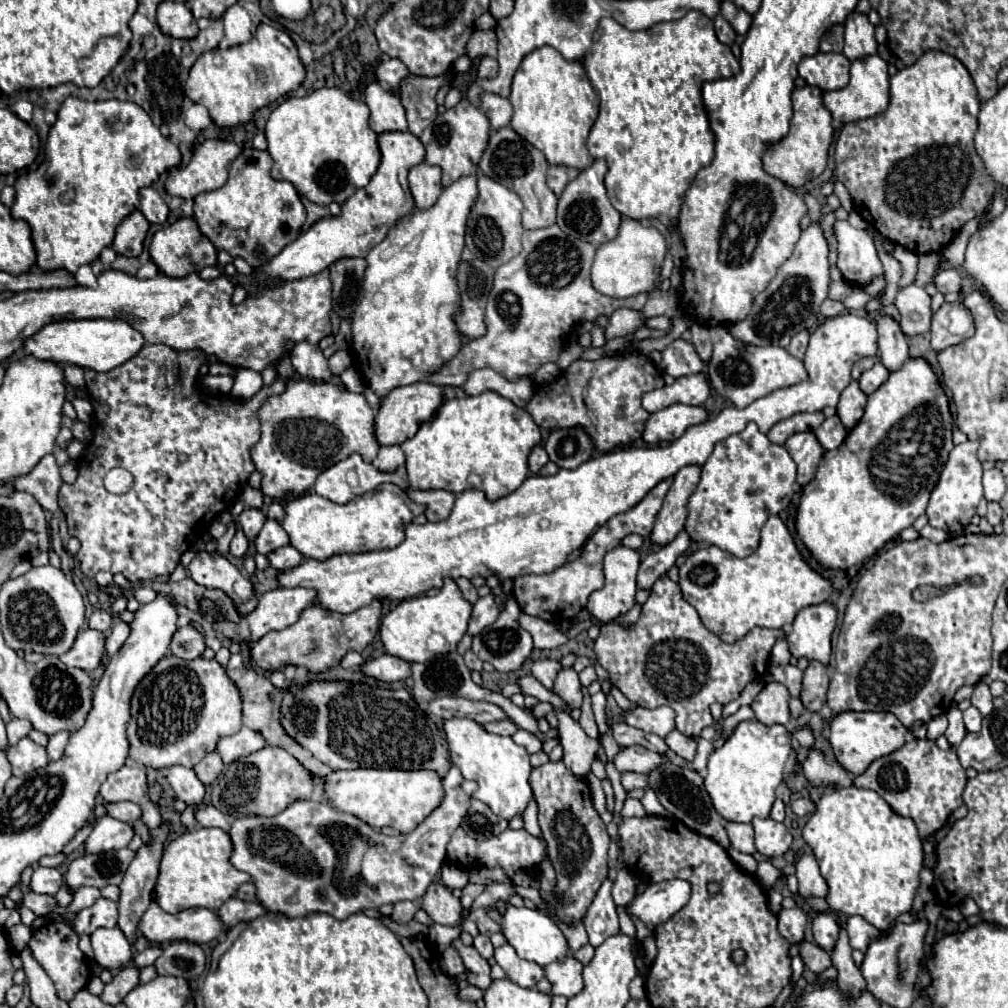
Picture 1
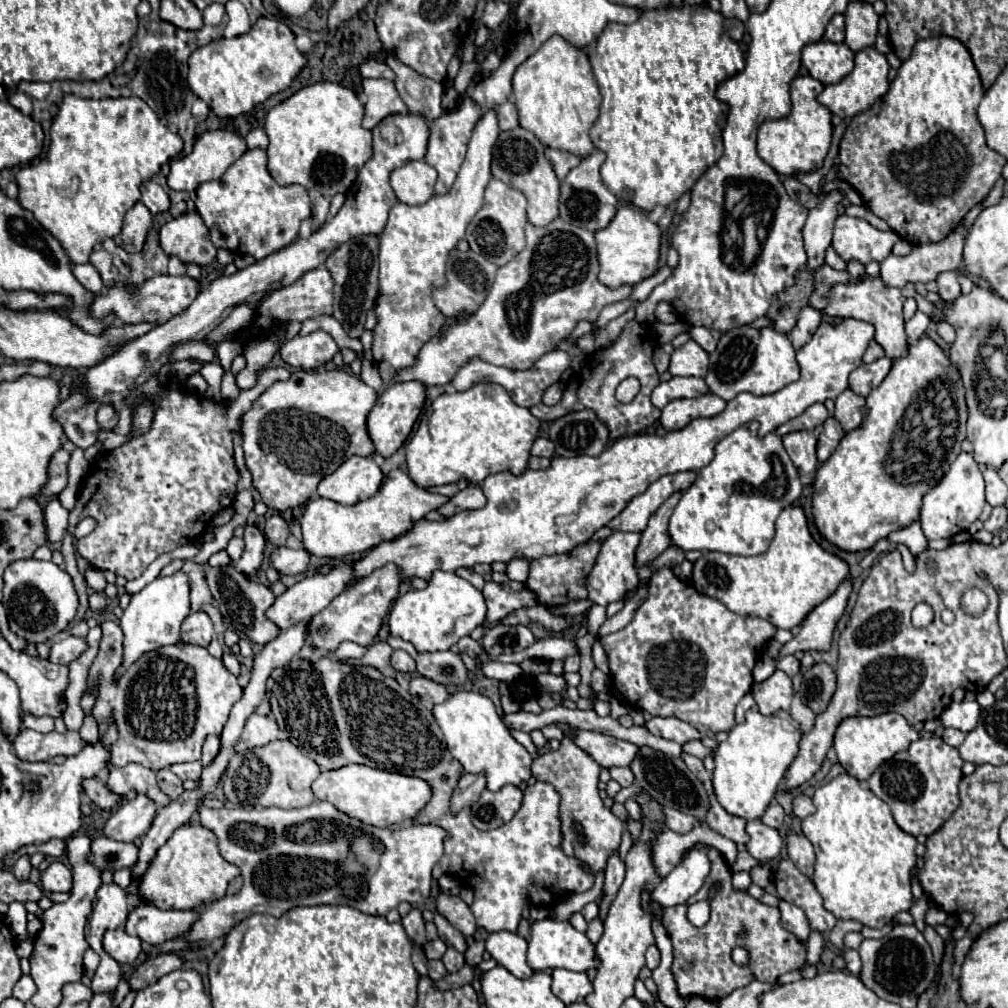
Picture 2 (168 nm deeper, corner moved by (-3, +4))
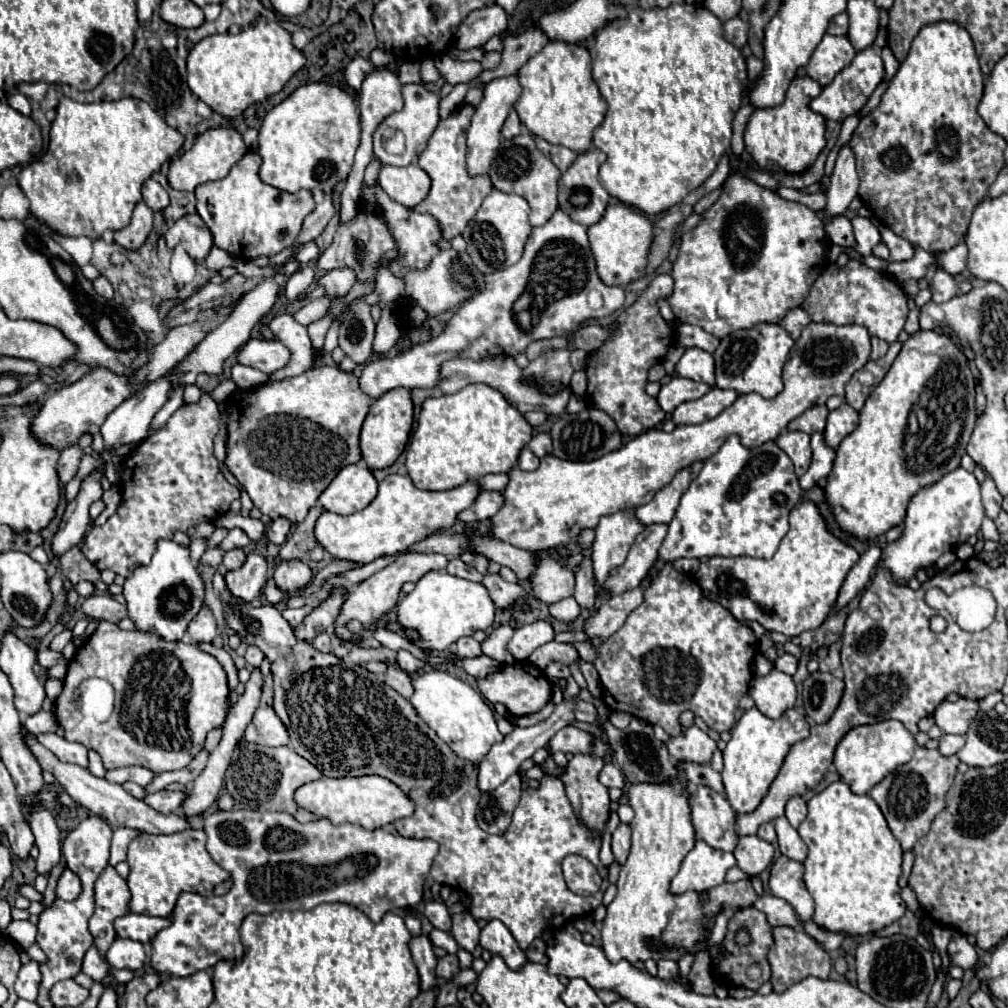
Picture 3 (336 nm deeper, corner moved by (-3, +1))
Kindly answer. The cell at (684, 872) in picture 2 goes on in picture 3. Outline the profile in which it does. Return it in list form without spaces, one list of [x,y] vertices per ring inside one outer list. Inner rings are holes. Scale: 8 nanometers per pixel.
[[[696,840],[696,846],[686,854],[678,874],[672,878],[672,892],[682,894],[686,890],[704,892],[724,882],[729,868],[736,865],[732,852],[710,848],[704,840]]]

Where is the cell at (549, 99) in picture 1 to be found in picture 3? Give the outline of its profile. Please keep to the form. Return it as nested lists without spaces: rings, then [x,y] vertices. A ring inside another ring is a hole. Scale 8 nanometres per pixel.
[[[548,42],[518,70],[518,80],[522,96],[514,108],[532,134],[550,144],[566,146],[576,154],[592,146],[592,132],[602,124],[608,106],[592,78],[592,58],[584,46]]]

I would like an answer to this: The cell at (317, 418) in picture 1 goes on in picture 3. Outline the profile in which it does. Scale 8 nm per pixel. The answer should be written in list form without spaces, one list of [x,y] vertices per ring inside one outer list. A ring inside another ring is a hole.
[[[312,366],[300,376],[262,384],[258,390],[236,390],[224,400],[228,410],[226,420],[226,468],[236,476],[238,484],[248,492],[254,506],[268,514],[272,520],[286,516],[298,524],[306,518],[308,510],[316,504],[318,496],[328,488],[330,480],[350,464],[356,464],[362,454],[358,448],[360,428],[370,410],[370,396],[358,388],[358,378],[342,372],[338,366]]]

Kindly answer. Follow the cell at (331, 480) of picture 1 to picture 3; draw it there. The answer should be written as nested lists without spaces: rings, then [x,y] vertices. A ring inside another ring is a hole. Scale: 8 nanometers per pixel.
[[[361,459],[338,472],[338,476],[322,492],[320,504],[324,510],[334,514],[352,514],[366,508],[376,498],[376,488],[376,478]]]

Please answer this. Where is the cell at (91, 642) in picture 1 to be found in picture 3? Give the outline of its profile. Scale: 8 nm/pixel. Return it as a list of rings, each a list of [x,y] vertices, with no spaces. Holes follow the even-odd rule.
[[[42,650],[42,652],[38,652],[38,664],[44,668],[44,670],[48,670],[48,668],[52,668],[56,662],[58,662],[58,658],[62,658],[62,654],[58,654],[58,652],[52,652],[52,650]]]

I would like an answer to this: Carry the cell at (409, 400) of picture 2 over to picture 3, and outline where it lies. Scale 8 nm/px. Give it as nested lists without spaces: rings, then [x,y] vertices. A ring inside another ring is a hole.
[[[394,388],[394,390],[386,392],[384,396],[380,396],[378,400],[374,400],[374,404],[362,424],[362,432],[360,432],[362,460],[368,464],[370,470],[386,468],[396,462],[396,458],[402,454],[402,450],[408,442],[412,422],[414,422],[414,406],[412,406],[412,398],[410,398],[410,390]]]

